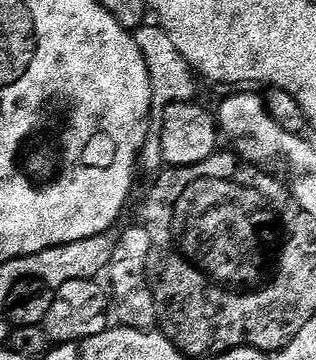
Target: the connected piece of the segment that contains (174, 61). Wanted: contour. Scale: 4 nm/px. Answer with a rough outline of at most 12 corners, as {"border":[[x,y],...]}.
{"border":[[167,32],[133,33],[151,81],[151,114],[141,163],[163,167],[162,117],[196,97],[196,72]]}

